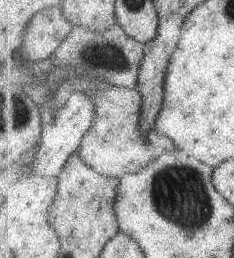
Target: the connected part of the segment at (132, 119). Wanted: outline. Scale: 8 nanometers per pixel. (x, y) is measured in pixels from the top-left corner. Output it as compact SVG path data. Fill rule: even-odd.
M110 86L103 91L91 89L88 95L96 104L96 119L82 140L78 150L80 158L98 173L118 179L129 173L138 173L153 163L160 151L142 133L143 93L139 88Z

